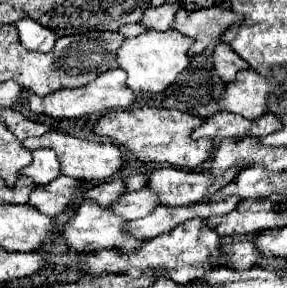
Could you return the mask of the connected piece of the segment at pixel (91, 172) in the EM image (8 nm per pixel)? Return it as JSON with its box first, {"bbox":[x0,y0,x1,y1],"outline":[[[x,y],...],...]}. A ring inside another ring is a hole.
{"bbox":[23,130,123,180],"outline":[[[51,130],[43,136],[31,136],[23,142],[25,148],[29,150],[37,150],[37,148],[51,148],[57,152],[59,156],[59,164],[61,164],[61,174],[63,176],[71,176],[75,180],[105,180],[109,176],[113,176],[121,166],[123,166],[123,160],[121,160],[121,152],[117,146],[113,144],[97,144],[97,142],[89,142],[89,140],[79,140],[79,138],[73,138],[69,134],[63,134],[63,132],[57,132],[57,130]]]}

